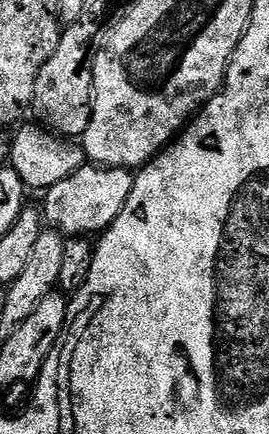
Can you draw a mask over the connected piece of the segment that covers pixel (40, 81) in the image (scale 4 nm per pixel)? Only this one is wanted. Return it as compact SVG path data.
M84 16L77 22L70 23L60 33L57 52L45 60L41 72L37 76L33 114L48 130L62 134L72 140L82 139L85 128L89 128L91 119L91 100L95 92L93 84L93 68L95 67L95 51L99 49L100 39L95 39L99 30L91 16Z

